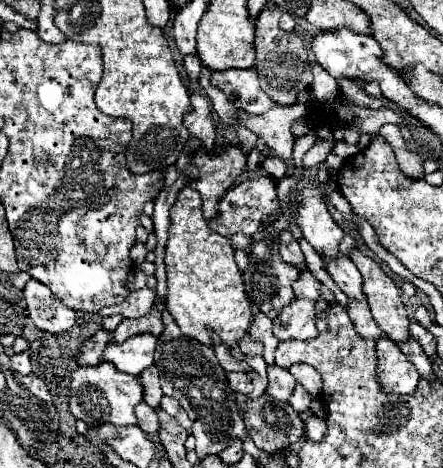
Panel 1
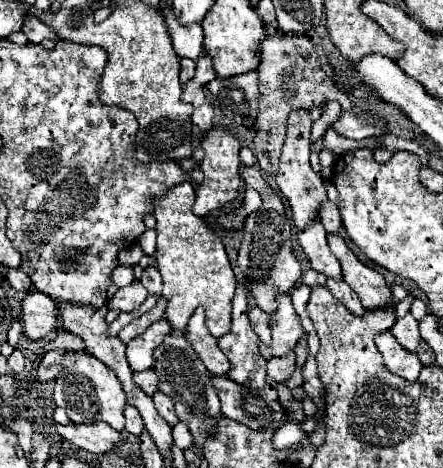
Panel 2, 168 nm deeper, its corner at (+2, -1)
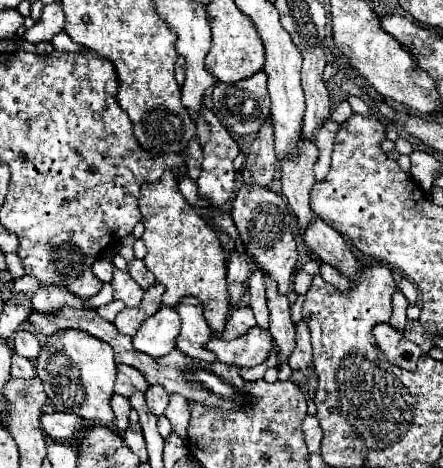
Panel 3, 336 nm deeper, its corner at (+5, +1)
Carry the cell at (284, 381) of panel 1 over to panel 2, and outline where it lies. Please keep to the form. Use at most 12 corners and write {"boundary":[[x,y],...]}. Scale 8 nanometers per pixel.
{"boundary":[[295,352],[267,360],[267,376],[287,382],[295,370]]}

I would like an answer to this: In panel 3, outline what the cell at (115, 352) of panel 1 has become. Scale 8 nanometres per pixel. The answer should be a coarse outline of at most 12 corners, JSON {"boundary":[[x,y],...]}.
{"boundary":[[162,306],[134,334],[134,348],[160,358],[176,346],[180,316]]}

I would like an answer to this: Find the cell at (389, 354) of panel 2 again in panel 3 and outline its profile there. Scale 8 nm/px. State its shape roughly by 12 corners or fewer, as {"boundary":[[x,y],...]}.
{"boundary":[[376,324],[374,336],[390,362],[414,370],[420,348],[390,324]]}

